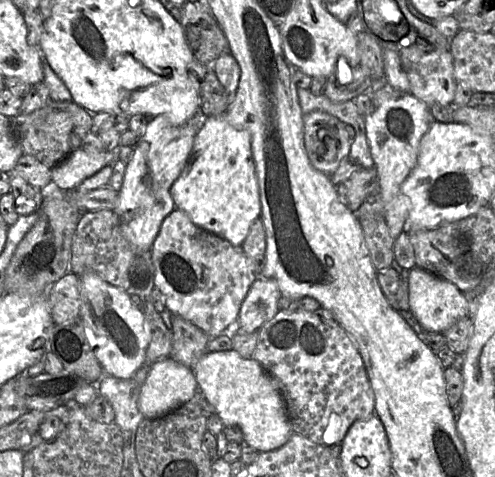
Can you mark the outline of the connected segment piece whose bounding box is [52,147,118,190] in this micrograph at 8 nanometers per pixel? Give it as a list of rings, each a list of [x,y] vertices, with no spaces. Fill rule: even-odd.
[[[118,147],[113,151],[72,150],[60,163],[52,168],[52,181],[62,190],[74,190],[83,180],[104,166],[118,160]]]

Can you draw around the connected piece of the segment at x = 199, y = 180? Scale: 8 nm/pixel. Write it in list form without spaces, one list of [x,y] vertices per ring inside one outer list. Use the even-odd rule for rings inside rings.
[[[221,115],[203,117],[194,138],[191,154],[178,178],[170,189],[177,209],[184,211],[201,229],[241,246],[251,224],[261,216],[261,202],[255,162],[252,154],[251,135],[248,131],[232,126]]]

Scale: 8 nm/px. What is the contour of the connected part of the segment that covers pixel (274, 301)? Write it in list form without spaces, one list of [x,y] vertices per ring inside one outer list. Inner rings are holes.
[[[258,276],[240,307],[237,329],[245,333],[258,332],[278,313],[281,296],[275,280]]]

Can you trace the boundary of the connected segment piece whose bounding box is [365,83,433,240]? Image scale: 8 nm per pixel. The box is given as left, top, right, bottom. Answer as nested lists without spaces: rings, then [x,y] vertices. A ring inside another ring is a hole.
[[[386,83],[372,94],[372,98],[371,112],[365,117],[366,136],[377,172],[377,192],[383,200],[384,218],[395,240],[406,231],[411,210],[401,186],[416,166],[420,142],[433,120],[425,103],[410,92],[395,90]]]

